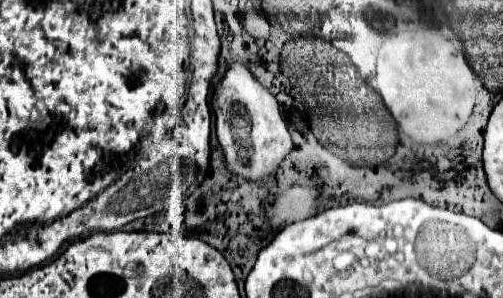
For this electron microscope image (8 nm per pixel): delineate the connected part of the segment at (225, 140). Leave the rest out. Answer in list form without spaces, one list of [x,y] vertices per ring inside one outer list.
[[[231,64],[227,76],[215,88],[211,106],[217,116],[217,138],[231,176],[245,182],[261,182],[279,170],[283,158],[293,150],[291,134],[281,116],[279,102],[253,78],[245,64]]]

